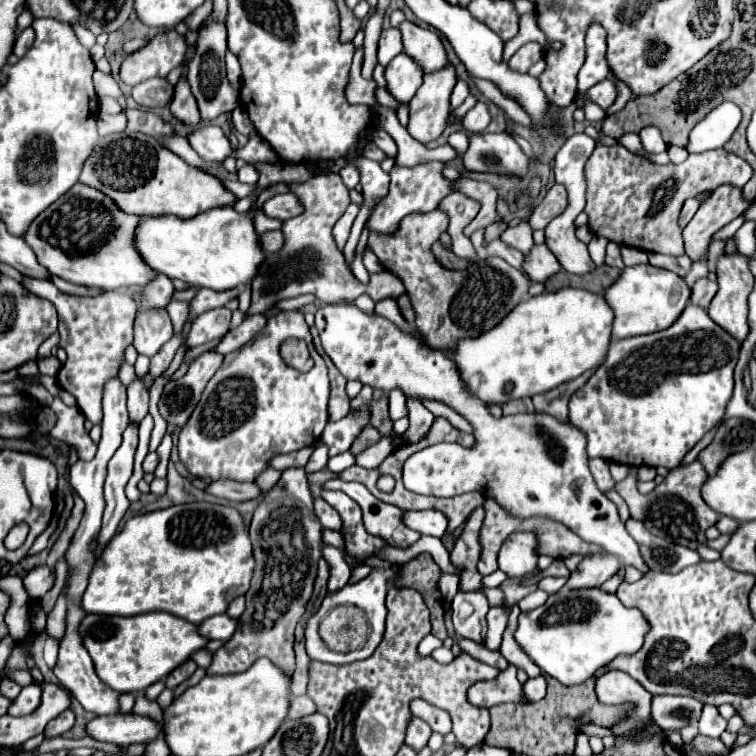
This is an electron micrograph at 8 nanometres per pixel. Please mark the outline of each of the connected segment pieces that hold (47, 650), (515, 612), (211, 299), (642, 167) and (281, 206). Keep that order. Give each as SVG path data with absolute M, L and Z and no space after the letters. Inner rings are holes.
M47 636L44 644L43 655L45 662L50 668L53 668L56 665L58 650L59 642L54 640L54 638Z
M514 604L508 616L508 626L502 634L502 644L500 644L500 652L508 662L514 662L518 668L524 668L528 672L528 676L540 676L542 670L526 656L526 652L518 646L518 642L514 640L514 630L518 626L518 616L520 616L520 608Z
M200 288L198 294L194 296L192 304L190 304L190 318L196 318L198 314L212 310L212 308L220 308L226 302L238 298L238 288L234 290L222 290L222 292L214 292L210 288Z
M596 146L586 162L586 206L588 226L594 236L634 246L646 252L684 256L678 214L688 198L712 192L722 184L742 188L752 176L752 166L724 148L690 154L682 164L654 164L630 154L624 146ZM658 190L658 204L654 194Z
M280 194L280 196L274 196L274 198L266 200L262 204L262 212L270 218L286 220L286 218L292 218L292 216L300 214L302 206L300 206L300 202L294 194Z

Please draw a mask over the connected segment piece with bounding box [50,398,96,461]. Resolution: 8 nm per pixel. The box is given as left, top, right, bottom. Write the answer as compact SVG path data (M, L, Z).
M54 398L50 408L56 412L58 422L52 428L52 436L68 446L72 446L78 452L78 458L90 461L96 454L96 444L90 440L86 428L84 428L84 414L78 406L66 406L60 398Z

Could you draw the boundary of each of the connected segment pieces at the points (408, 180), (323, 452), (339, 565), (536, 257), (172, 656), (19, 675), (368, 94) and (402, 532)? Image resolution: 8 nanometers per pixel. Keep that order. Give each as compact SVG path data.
M422 162L412 168L394 166L390 170L390 190L374 206L372 214L366 220L366 228L370 232L378 232L378 234L394 234L398 230L398 222L404 216L414 214L414 212L424 214L424 212L436 210L438 204L442 202L442 198L446 198L450 192L454 192L454 186L456 186L456 182L442 176L442 170L444 170L444 162Z
M320 446L312 452L308 464L306 464L306 472L318 472L318 470L324 470L326 468L326 462L328 462L328 448L326 446Z
M324 544L322 548L322 554L324 558L328 560L330 564L330 580L328 580L328 592L334 592L334 590L340 590L342 586L348 584L348 578L352 574L350 566L344 562L344 556L342 556L342 550L334 548L334 546L328 546Z
M540 244L534 246L530 254L524 258L522 270L530 282L546 282L552 274L562 270L562 266L558 266L556 256L546 248L546 244Z
M148 612L148 614L138 614L138 616L130 616L130 618L122 618L122 616L100 616L100 614L86 614L80 622L80 630L82 634L82 644L86 646L92 662L94 662L94 670L98 674L98 678L110 686L112 690L118 692L140 692L146 690L150 684L166 678L174 668L178 668L180 664L184 664L196 650L204 648L204 644L208 642L206 638L202 638L196 632L196 626L170 616L166 612Z
M12 670L8 672L7 677L22 687L35 683L29 670Z
M362 48L356 50L354 60L352 60L350 80L348 80L348 86L346 86L346 102L348 104L376 106L376 98L374 98L376 82L374 80L364 80L360 76L360 66L362 66Z
M336 478L336 480L326 482L324 488L326 490L342 490L352 500L356 500L358 506L362 508L362 520L364 520L368 534L382 538L388 546L408 548L420 538L420 534L416 534L414 530L408 530L402 524L400 508L380 502L378 498L374 498L370 494L370 490L366 486L362 486L358 482L346 482L346 480Z

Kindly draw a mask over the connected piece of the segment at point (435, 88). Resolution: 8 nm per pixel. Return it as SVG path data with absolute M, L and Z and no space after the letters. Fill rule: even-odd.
M446 66L434 74L426 74L422 86L410 100L410 122L406 130L422 144L436 140L450 114L450 94L456 84L454 66Z

